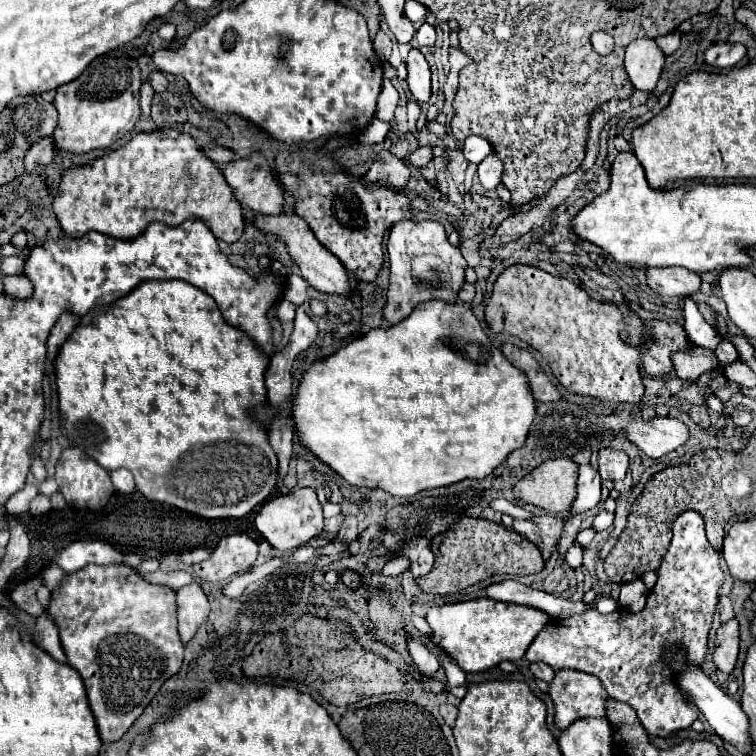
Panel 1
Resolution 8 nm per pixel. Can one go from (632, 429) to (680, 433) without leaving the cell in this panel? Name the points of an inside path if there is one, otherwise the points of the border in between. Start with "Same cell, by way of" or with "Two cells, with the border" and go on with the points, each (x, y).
Same cell, by way of (653, 432), (672, 439)

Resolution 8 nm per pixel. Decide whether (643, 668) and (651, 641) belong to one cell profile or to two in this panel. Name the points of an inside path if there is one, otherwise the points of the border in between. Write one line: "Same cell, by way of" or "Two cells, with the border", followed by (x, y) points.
Same cell, by way of (646, 655)

